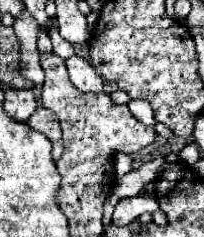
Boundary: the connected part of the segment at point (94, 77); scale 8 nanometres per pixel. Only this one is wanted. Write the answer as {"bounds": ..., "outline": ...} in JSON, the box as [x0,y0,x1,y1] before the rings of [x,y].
{"bounds":[66,57,104,93],"outline":[[[72,57],[66,61],[66,67],[70,73],[70,81],[74,83],[76,89],[80,89],[82,93],[104,93],[102,77],[86,59]]]}

